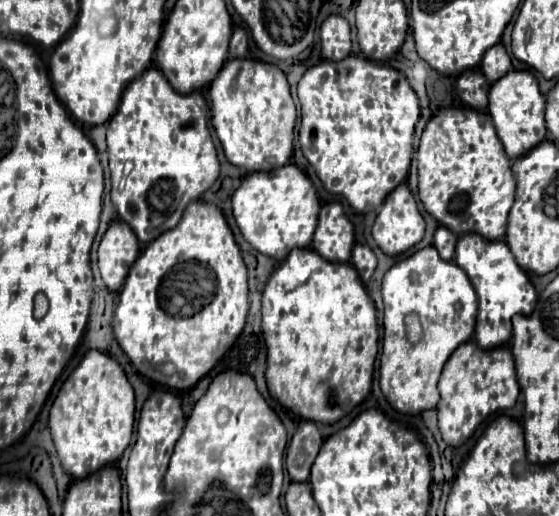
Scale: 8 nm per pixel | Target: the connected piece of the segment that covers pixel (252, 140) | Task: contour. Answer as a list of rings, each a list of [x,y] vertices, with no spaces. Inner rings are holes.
[[[227,60],[211,82],[211,122],[231,164],[245,172],[273,170],[291,160],[295,102],[287,74],[261,60]]]

